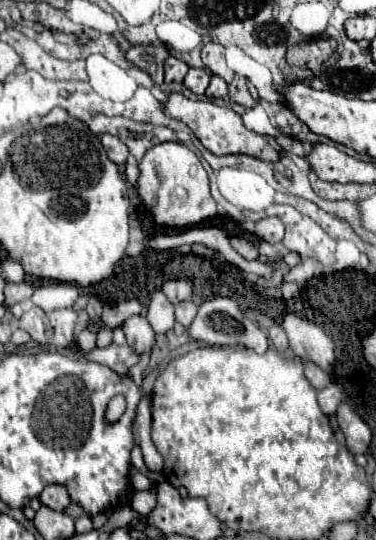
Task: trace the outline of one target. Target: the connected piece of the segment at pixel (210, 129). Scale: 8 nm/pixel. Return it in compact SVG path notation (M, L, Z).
M172 92L172 94L168 94L168 100L164 102L164 110L170 118L182 120L196 134L196 138L204 144L204 148L210 150L214 156L246 154L246 156L260 158L264 162L278 162L278 158L282 156L280 148L272 146L264 136L248 130L244 126L242 118L232 108L224 108L224 106L218 106L218 104L206 102L206 100L190 100L182 94Z

